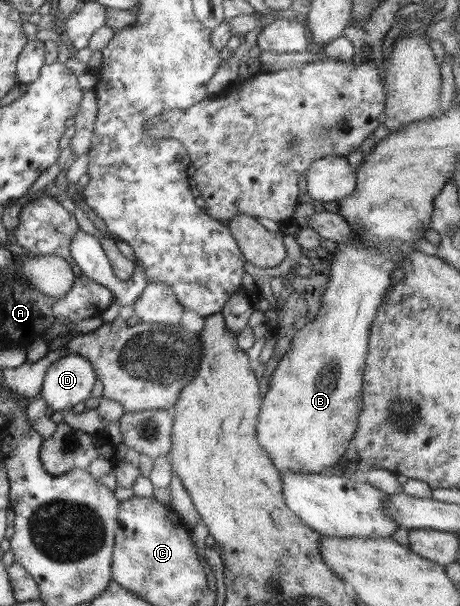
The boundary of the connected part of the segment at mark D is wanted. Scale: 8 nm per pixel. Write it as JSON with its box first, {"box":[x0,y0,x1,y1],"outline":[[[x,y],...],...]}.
{"box":[40,354,96,413],"outline":[[[68,354],[56,359],[47,370],[40,397],[54,411],[66,413],[91,397],[95,379],[96,371],[89,360]]]}

